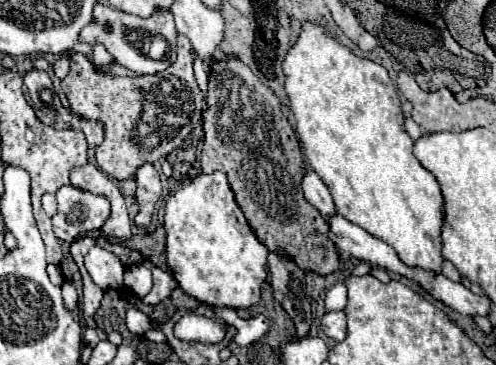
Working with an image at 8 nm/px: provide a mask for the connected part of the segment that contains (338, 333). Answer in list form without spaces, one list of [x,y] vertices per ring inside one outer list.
[[[327,312],[321,320],[321,330],[325,336],[333,338],[335,342],[341,342],[347,336],[347,324],[343,312]]]

